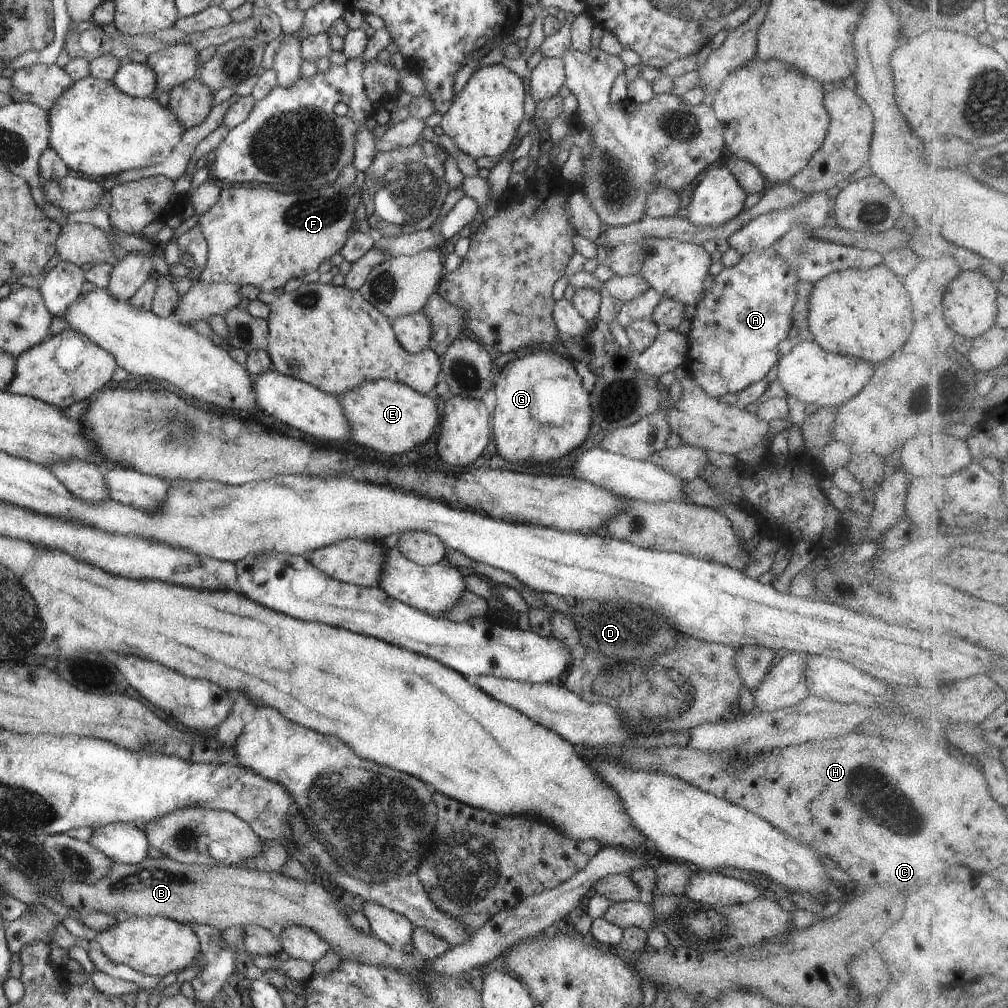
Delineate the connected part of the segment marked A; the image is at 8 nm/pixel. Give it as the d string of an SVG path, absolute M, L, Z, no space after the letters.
M773 247L764 248L763 250L754 250L754 252L748 252L746 255L742 255L740 262L735 266L725 267L724 270L710 282L710 287L706 293L703 294L703 298L692 309L693 313L690 316L690 332L687 335L689 339L689 350L685 365L686 369L693 374L699 388L702 388L708 396L718 399L719 396L724 396L724 394L728 393L734 393L736 395L753 383L765 379L768 372L775 367L776 362L779 360L777 347L781 341L788 337L788 333L793 327L792 310L799 299L798 290L796 290L796 286L798 286L799 282L800 278L798 278L798 274L796 274L796 270L792 270L792 268L784 262L782 254L778 254Z

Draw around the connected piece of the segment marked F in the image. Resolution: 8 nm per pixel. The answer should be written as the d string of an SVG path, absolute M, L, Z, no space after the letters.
M356 182L350 184L347 187L341 187L337 183L324 184L320 189L313 189L308 191L278 191L270 190L270 188L246 188L246 186L227 186L222 188L221 196L215 206L212 206L210 210L206 210L204 214L199 217L198 224L204 239L208 242L208 258L202 274L200 274L199 281L206 282L208 284L220 284L220 283L232 283L238 285L240 288L245 285L253 285L260 289L262 292L271 292L276 289L282 289L290 279L303 279L307 274L316 271L322 262L330 259L337 252L339 252L348 242L348 231L356 222L355 211L359 204L364 203L363 188L358 189Z

